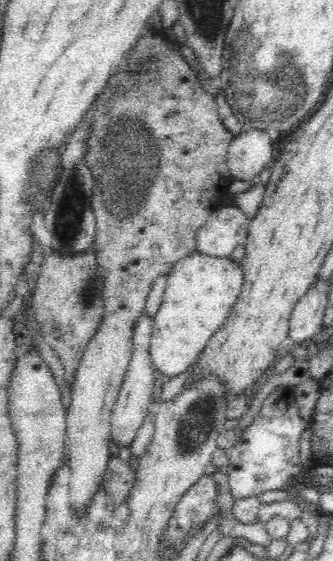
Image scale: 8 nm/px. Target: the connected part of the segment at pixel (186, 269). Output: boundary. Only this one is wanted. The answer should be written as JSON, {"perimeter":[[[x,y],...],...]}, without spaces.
{"perimeter":[[[194,252],[177,261],[166,280],[161,307],[152,318],[149,353],[154,369],[175,377],[195,363],[209,338],[225,323],[244,279],[240,262]]]}

